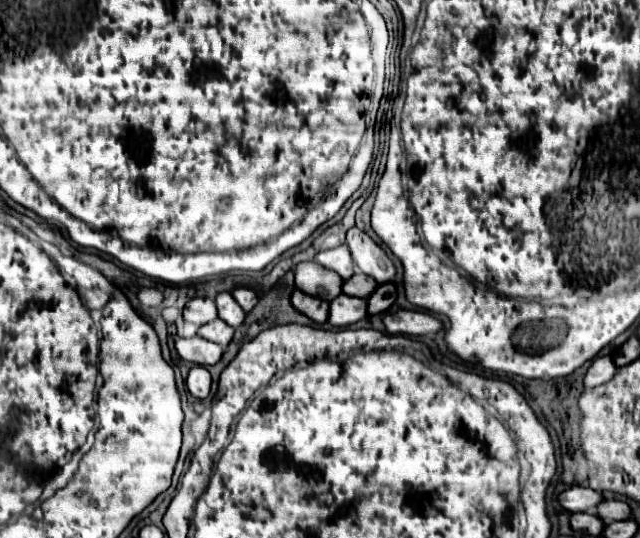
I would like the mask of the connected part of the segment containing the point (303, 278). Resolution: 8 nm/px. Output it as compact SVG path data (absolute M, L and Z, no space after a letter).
M314 261L298 263L294 269L294 277L296 277L296 289L306 295L332 301L342 293L342 279L334 271L324 269Z

